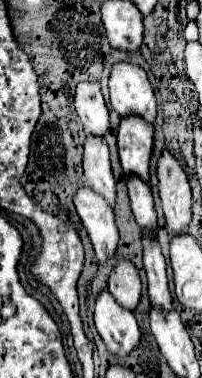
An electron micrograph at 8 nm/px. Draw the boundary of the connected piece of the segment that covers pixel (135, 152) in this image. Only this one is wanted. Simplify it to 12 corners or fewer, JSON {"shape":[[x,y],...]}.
{"shape":[[120,118],[118,154],[126,174],[148,182],[154,128]]}

